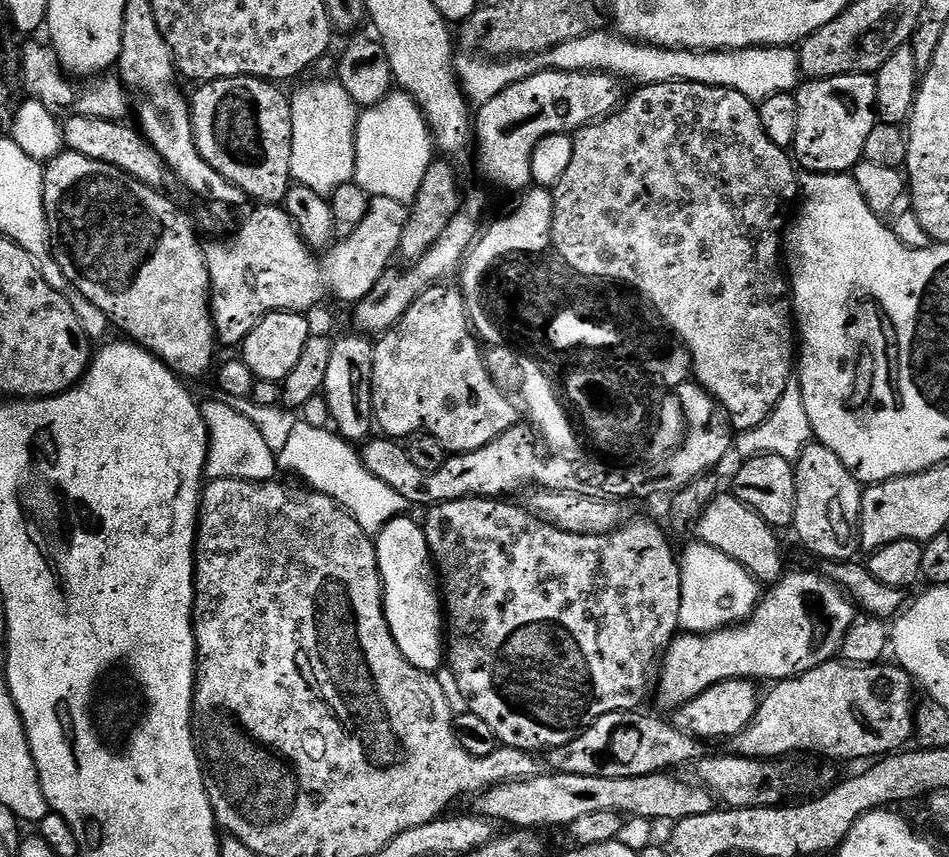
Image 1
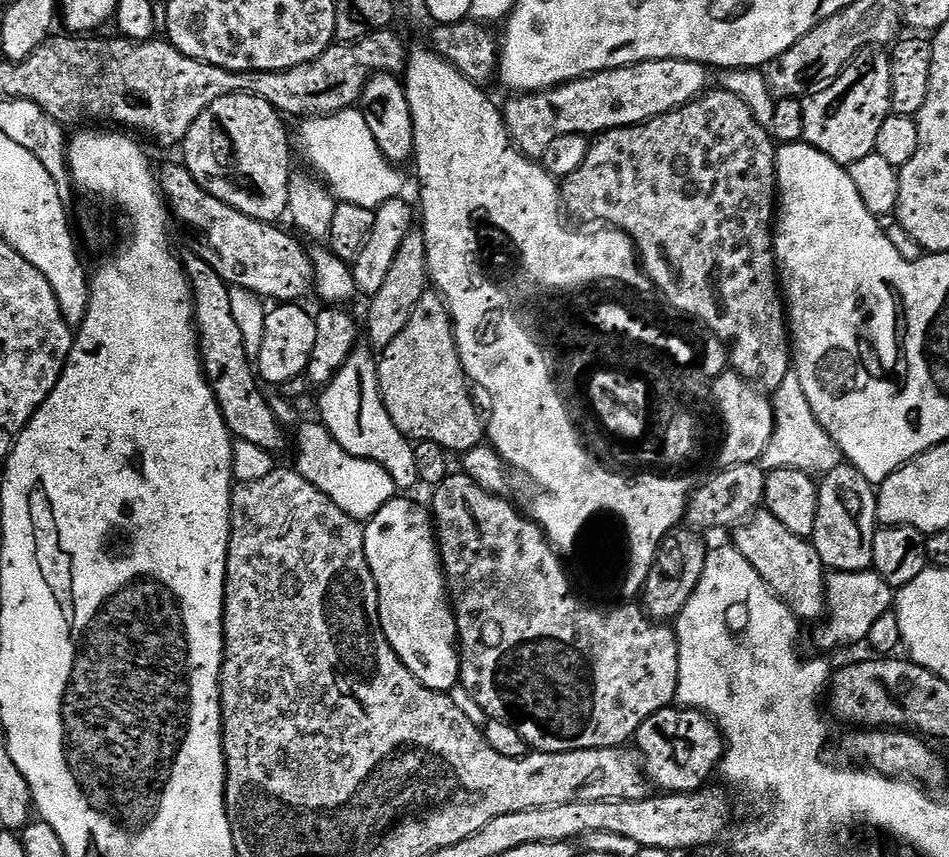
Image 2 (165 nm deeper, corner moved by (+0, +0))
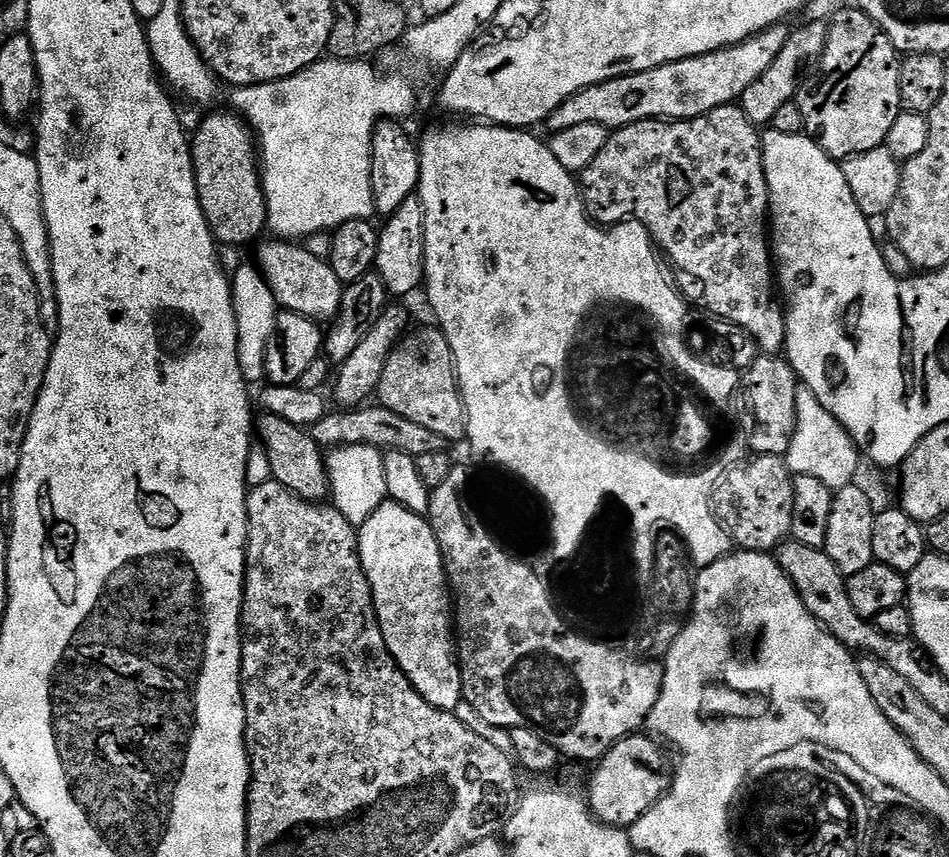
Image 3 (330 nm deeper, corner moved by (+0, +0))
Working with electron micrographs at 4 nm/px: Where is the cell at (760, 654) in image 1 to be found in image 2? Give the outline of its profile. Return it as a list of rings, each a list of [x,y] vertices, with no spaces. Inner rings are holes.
[[[829,571],[826,576],[826,619],[816,632],[816,644],[820,648],[844,648],[859,640],[860,643],[867,641],[874,622],[893,608],[894,590],[877,572]]]

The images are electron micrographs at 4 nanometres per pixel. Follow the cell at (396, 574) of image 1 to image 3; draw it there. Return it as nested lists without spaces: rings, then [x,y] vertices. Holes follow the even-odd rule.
[[[386,502],[382,506],[378,506],[378,510],[374,510],[374,514],[370,514],[370,518],[366,518],[364,524],[359,525],[358,539],[360,542],[360,561],[364,567],[366,578],[370,582],[372,601],[376,607],[376,617],[380,623],[382,634],[386,638],[386,646],[390,650],[390,654],[396,659],[397,666],[408,675],[408,681],[416,687],[418,694],[422,694],[422,698],[426,698],[426,702],[430,702],[435,708],[442,708],[445,710],[456,709],[462,702],[464,691],[462,690],[462,678],[460,677],[458,656],[454,651],[454,604],[450,599],[448,578],[444,574],[444,559],[440,553],[438,542],[434,538],[434,530],[428,525],[428,521],[424,516],[414,514],[410,510],[406,510],[400,504]]]

